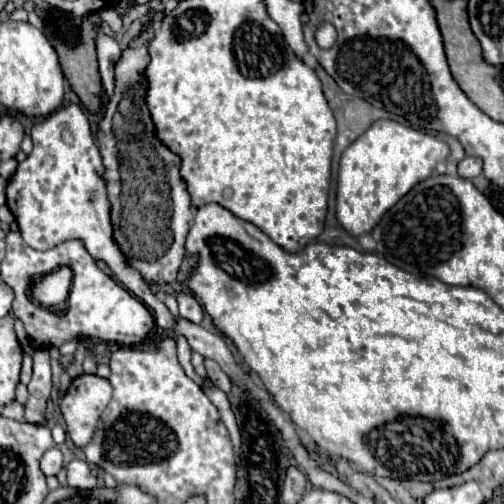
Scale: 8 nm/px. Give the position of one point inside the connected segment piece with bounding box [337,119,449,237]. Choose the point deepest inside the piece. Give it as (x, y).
(375, 171)

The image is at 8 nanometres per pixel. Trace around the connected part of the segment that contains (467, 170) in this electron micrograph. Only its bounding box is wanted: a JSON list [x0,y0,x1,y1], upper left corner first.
[459,157,483,179]

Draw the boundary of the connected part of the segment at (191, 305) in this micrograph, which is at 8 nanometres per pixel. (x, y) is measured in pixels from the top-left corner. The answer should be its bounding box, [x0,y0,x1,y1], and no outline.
[177,293,203,323]

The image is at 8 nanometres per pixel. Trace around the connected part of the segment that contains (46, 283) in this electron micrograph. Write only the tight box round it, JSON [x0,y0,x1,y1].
[31,269,72,313]

